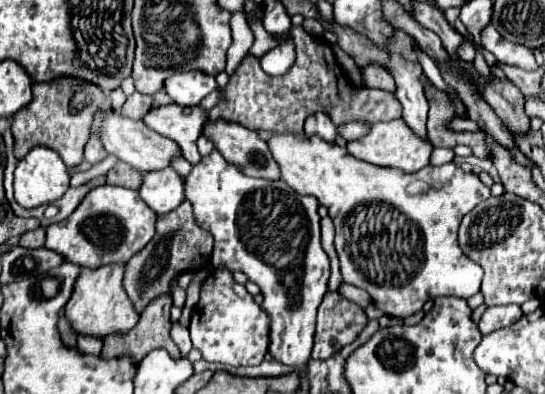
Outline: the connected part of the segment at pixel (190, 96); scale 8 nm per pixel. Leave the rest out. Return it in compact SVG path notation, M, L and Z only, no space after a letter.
M201 70L179 72L165 80L167 94L179 106L197 106L215 88L217 88L215 78Z

